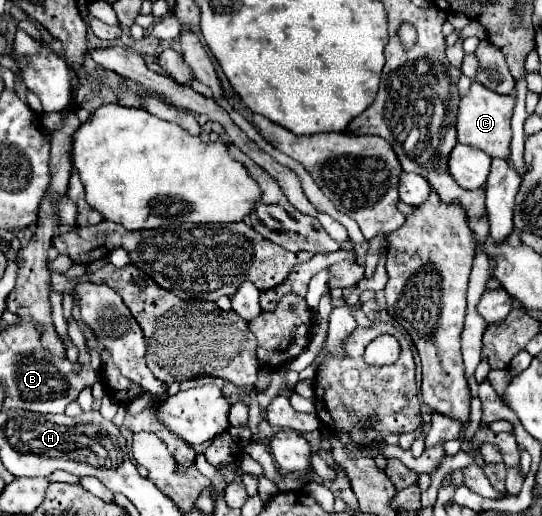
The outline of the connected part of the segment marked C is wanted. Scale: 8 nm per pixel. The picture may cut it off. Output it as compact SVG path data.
M473 80L469 92L461 96L459 102L459 116L457 116L457 142L475 146L489 156L507 158L509 156L509 142L511 142L511 114L513 114L515 100L513 96L503 96L483 88L477 80Z

